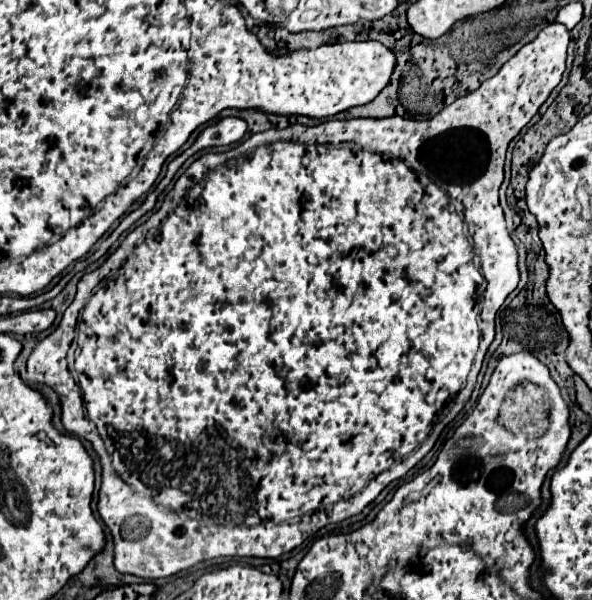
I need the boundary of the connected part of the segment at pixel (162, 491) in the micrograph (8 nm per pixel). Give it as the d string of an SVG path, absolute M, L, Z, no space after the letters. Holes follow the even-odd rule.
M551 23L547 25L543 31L539 31L539 35L523 45L519 49L519 53L509 59L501 71L487 79L477 91L457 99L455 103L443 107L433 119L429 121L415 121L415 119L401 119L397 115L393 117L385 117L385 119L349 119L349 121L325 121L321 125L315 125L315 127L303 127L299 129L299 125L293 125L293 141L279 141L279 133L285 133L285 131L277 131L277 129L269 129L269 131L263 131L263 133L257 133L257 135L251 135L245 143L225 151L225 153L207 153L203 155L201 159L197 159L175 183L173 191L169 191L169 195L165 197L165 203L161 205L161 209L157 213L153 213L143 225L139 225L137 229L133 229L119 247L125 245L135 245L135 249L131 249L131 253L127 253L127 261L123 261L123 265L119 265L119 269L115 269L115 265L101 265L97 271L93 273L87 273L81 277L79 285L77 285L77 295L73 299L73 303L67 307L67 311L63 313L63 319L59 323L59 327L47 335L43 341L39 341L27 361L27 379L29 383L47 383L49 387L53 387L59 397L61 397L61 409L63 409L63 415L61 415L61 421L63 421L63 427L77 435L77 437L85 437L89 439L93 445L99 445L99 441L103 439L103 445L105 449L95 449L99 455L101 455L101 463L103 463L103 483L101 483L101 491L99 491L99 503L97 503L97 509L99 509L99 515L101 519L105 521L105 525L111 529L111 535L113 535L113 541L115 541L115 567L117 571L121 574L131 574L141 577L141 579L159 579L159 577L169 577L169 575L175 575L179 571L185 571L201 561L209 561L209 559L217 559L217 557L279 557L291 549L295 549L297 545L301 545L309 535L317 533L321 527L325 527L327 523L339 523L347 517L353 517L357 513L361 513L391 481L403 477L411 467L415 467L431 449L433 449L437 439L439 438L443 429L456 418L456 416L465 407L466 403L469 401L471 394L474 390L478 374L482 367L485 355L488 351L489 346L495 338L495 317L497 315L497 309L503 305L503 301L507 299L507 295L519 285L519 267L517 267L517 247L511 239L511 235L507 233L505 229L505 219L503 219L503 211L499 207L499 187L503 183L503 161L505 161L505 153L507 153L507 147L509 147L509 141L523 129L523 125L527 125L531 121L531 117L537 113L537 109L547 101L549 93L559 85L561 81L561 75L565 71L565 59L567 59L567 45L569 45L569 31L565 25L559 25L559 23ZM273 211L279 211L277 219L267 219L265 223L271 223L275 221L275 225L279 229L271 229L271 233L259 233L259 213L261 215L267 215L267 213L273 213ZM75 325L77 325L77 349L75 349L75 373L77 373L77 379L79 379L79 385L73 381L71 373L69 373L69 367L67 367L67 351L69 351L69 345L75 337Z

